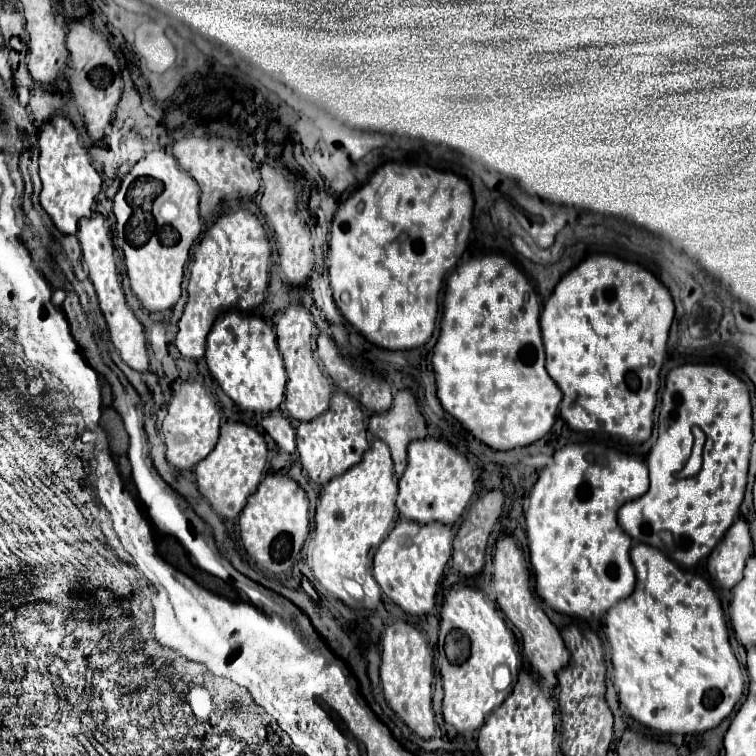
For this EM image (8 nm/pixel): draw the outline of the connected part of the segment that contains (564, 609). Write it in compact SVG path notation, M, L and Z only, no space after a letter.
M575 443L575 445L565 445L561 447L559 451L555 451L553 455L553 463L549 463L537 483L533 485L531 489L531 501L529 501L529 509L525 513L525 531L527 531L527 541L529 541L529 559L531 559L531 567L533 567L533 573L535 573L535 591L537 595L555 611L559 613L565 613L565 615L577 615L577 617L583 617L583 619L601 619L617 601L629 597L629 593L633 591L635 587L635 569L631 565L631 557L629 557L629 549L631 549L631 537L619 529L619 523L617 523L617 509L631 501L631 499L637 499L641 497L645 491L649 489L649 473L647 473L647 465L631 455L623 455L615 449L609 449L605 445L599 445L599 443Z

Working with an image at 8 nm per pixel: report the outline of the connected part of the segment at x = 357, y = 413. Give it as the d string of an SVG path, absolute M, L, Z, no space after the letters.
M337 391L331 397L331 407L327 413L319 415L317 419L309 423L299 423L297 427L297 449L303 469L307 471L309 479L325 485L333 477L345 473L349 467L357 465L363 457L363 453L369 449L367 431L363 423L363 411L353 397L349 397L343 391Z

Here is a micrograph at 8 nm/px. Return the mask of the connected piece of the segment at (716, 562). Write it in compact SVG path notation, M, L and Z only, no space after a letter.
M737 519L729 533L719 541L717 549L707 559L707 571L713 581L723 589L733 589L741 577L745 561L753 555L753 543L749 535L749 527L743 519Z

